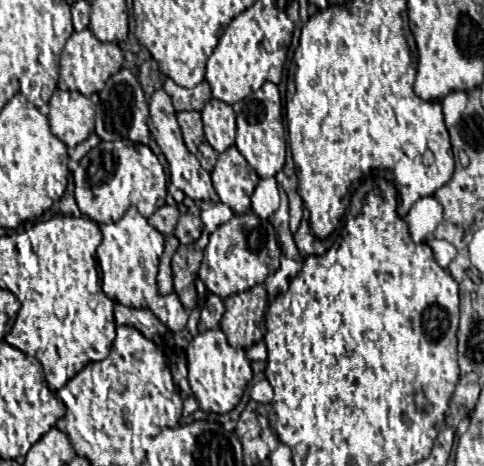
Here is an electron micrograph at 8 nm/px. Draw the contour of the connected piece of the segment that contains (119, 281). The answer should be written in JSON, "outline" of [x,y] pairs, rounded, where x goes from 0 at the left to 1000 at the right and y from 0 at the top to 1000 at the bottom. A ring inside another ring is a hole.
{"outline":[[[269,444],[260,461],[231,483],[211,483],[211,521],[202,526],[202,564],[211,573],[211,624],[223,642],[277,663],[310,663],[331,693],[351,710],[372,710],[384,702],[388,663],[372,650],[364,629],[331,633],[322,594],[331,552],[339,543],[339,504],[326,500],[302,466],[293,466],[281,444]]]}

